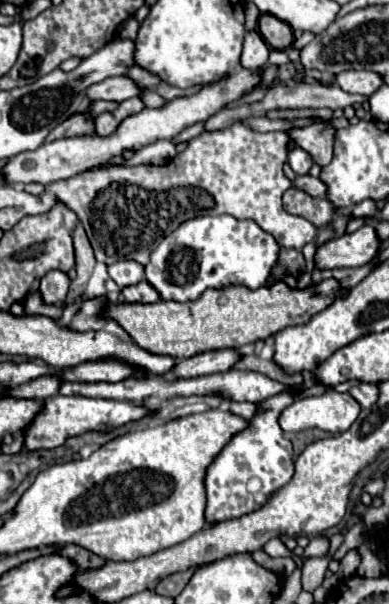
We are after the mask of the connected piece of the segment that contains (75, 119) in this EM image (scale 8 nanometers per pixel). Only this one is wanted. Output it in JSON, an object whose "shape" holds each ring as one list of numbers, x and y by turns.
{"shape":[[91,104,83,112,75,112,71,118,61,122,49,132,49,142,57,138,75,138,75,136,85,136,85,134,95,134,95,120,91,116]]}

